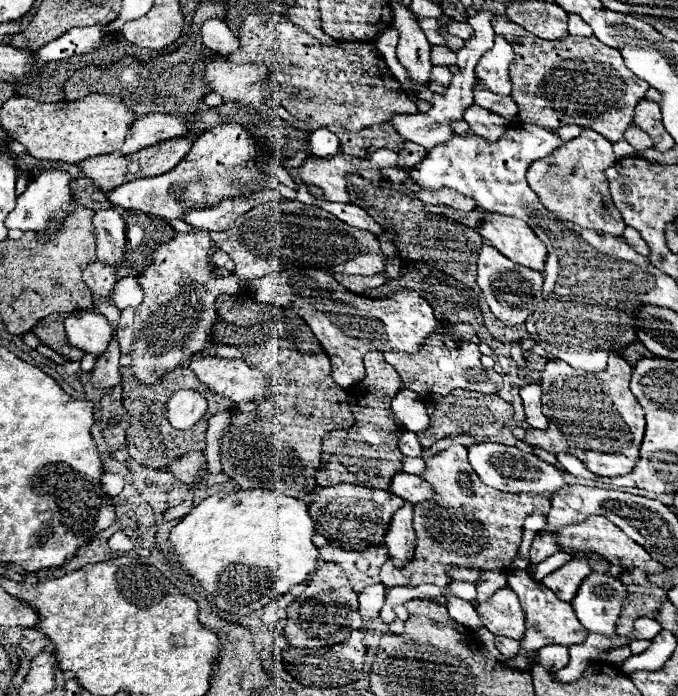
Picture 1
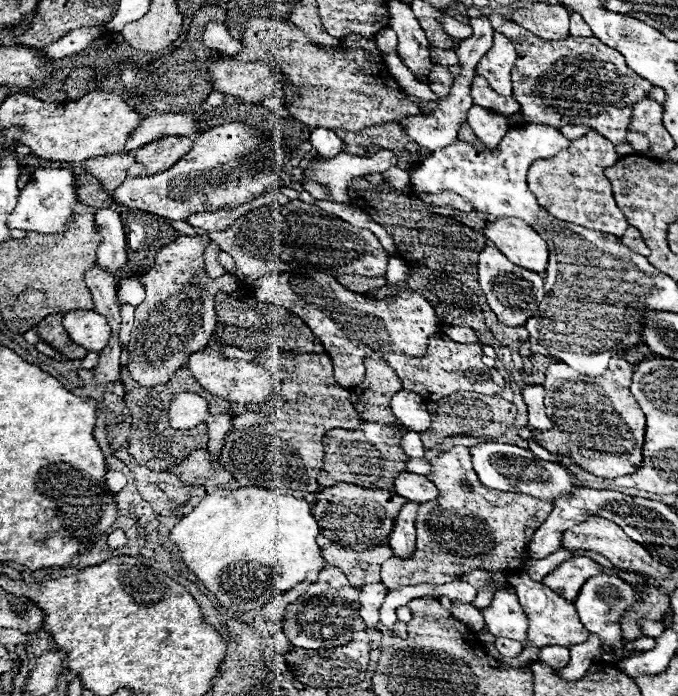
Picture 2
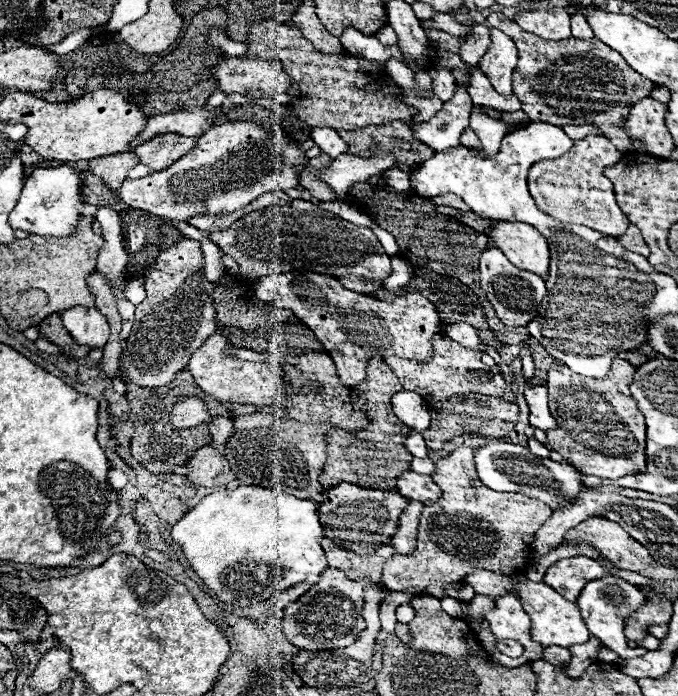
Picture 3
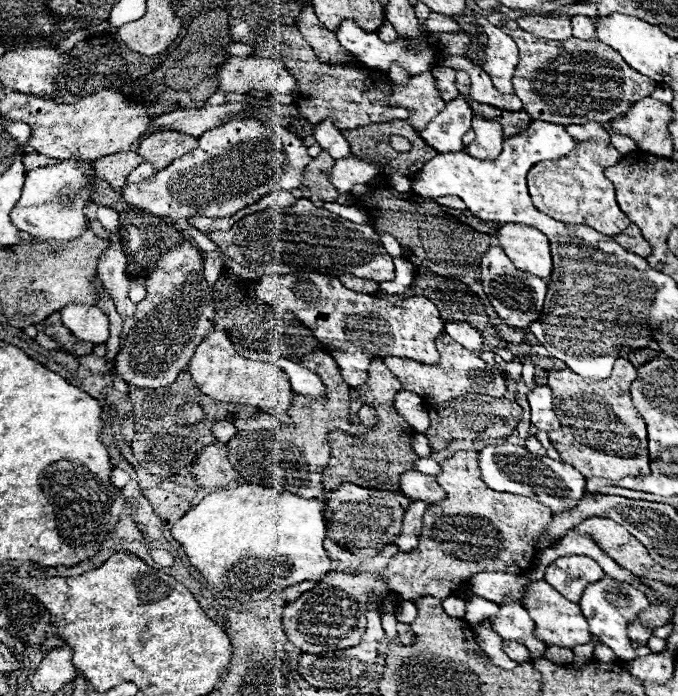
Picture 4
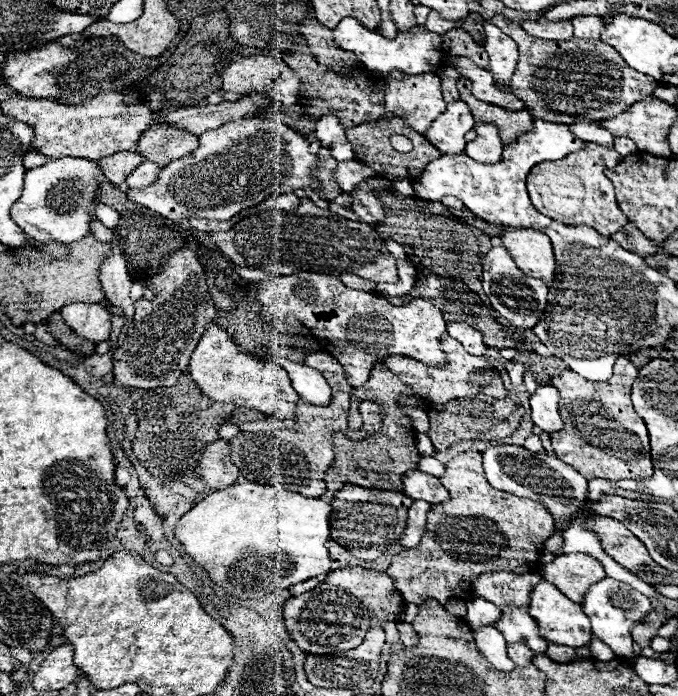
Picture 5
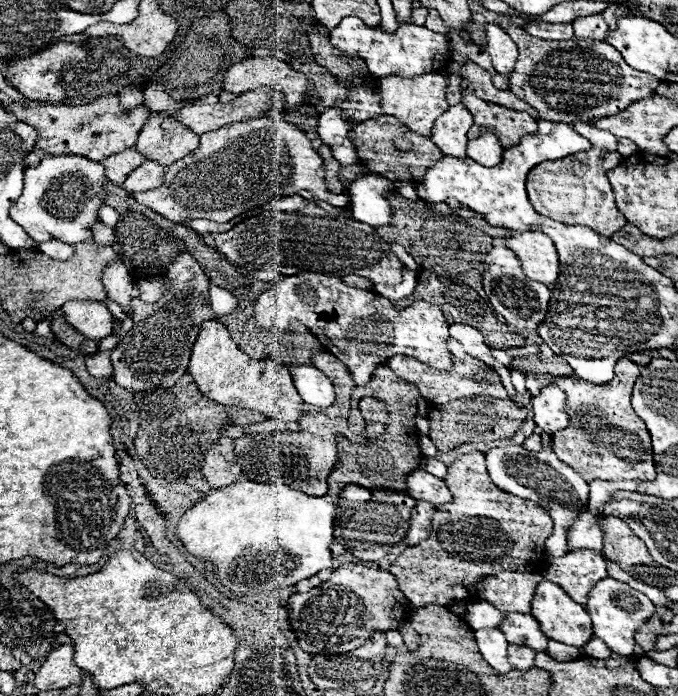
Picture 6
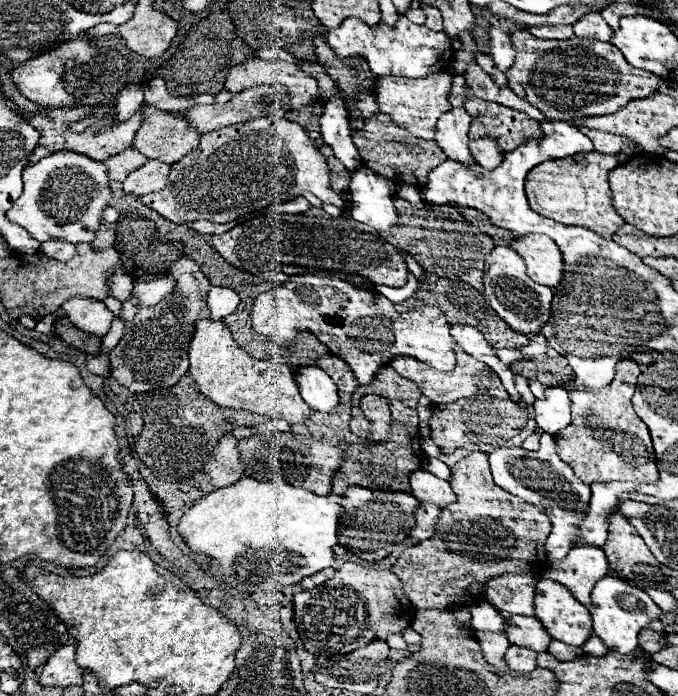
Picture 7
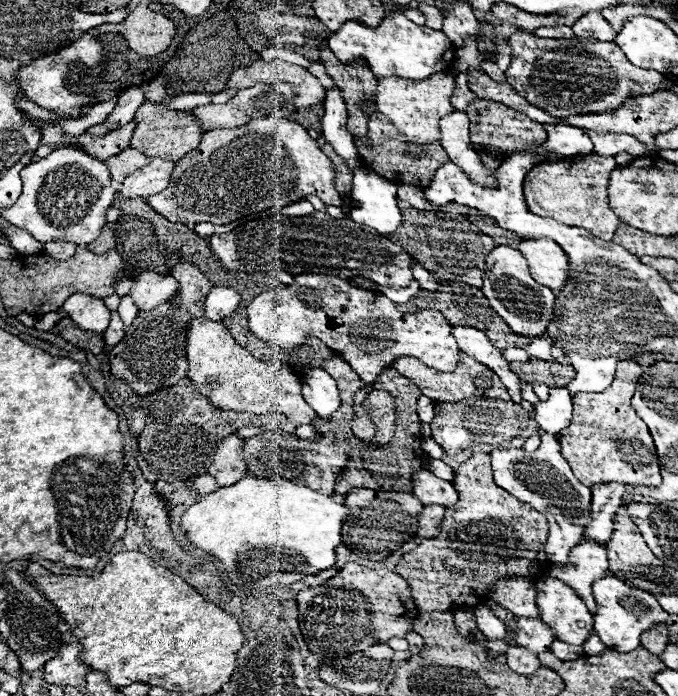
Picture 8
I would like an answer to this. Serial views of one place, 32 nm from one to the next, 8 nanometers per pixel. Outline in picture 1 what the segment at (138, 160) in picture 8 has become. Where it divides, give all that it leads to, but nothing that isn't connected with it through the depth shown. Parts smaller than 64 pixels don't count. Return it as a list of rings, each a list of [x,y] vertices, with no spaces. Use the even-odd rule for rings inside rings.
[[[106,154],[106,156],[90,156],[82,162],[78,162],[76,166],[82,170],[82,174],[86,178],[90,178],[102,192],[110,192],[112,188],[124,184],[126,180],[126,172],[128,172],[128,164],[130,164],[130,156],[114,156],[114,154]]]

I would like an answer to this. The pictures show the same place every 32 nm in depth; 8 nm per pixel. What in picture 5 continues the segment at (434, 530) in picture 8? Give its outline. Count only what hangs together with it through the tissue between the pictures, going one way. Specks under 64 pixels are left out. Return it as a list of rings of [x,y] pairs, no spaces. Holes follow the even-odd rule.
[[[416,500],[412,504],[412,508],[408,510],[408,518],[406,518],[406,528],[402,538],[398,540],[398,544],[402,548],[416,548],[416,544],[422,540],[424,536],[424,526],[426,526],[426,514],[430,510],[430,504],[424,504],[424,500]]]

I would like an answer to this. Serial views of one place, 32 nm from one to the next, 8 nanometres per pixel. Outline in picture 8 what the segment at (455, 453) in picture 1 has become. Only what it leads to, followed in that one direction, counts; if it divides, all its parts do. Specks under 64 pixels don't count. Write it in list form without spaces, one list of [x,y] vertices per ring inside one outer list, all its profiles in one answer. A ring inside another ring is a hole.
[[[476,452],[460,468],[454,468],[456,492],[460,502],[448,508],[440,522],[440,534],[422,540],[414,550],[406,552],[394,568],[408,586],[418,610],[452,612],[456,608],[472,608],[486,604],[488,590],[504,576],[534,576],[548,572],[544,552],[548,536],[548,520],[530,504],[516,500],[494,484],[490,454]]]

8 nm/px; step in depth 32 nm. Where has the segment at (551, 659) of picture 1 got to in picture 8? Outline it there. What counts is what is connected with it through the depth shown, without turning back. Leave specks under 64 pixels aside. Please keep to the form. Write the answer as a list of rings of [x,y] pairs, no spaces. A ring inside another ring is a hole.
[[[554,640],[550,650],[552,650],[552,654],[554,654],[556,658],[560,658],[560,660],[564,660],[564,662],[568,662],[568,660],[578,660],[578,658],[584,654],[582,646],[572,646],[572,644],[566,644],[566,642],[560,642],[560,640]]]

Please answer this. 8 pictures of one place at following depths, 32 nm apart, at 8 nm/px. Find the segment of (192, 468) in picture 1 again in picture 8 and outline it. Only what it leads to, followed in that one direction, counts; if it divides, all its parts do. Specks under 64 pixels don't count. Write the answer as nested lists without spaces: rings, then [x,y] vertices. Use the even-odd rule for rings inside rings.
[[[234,434],[226,436],[218,444],[206,472],[214,478],[218,488],[228,486],[228,484],[236,484],[240,478],[244,478],[246,464],[242,458],[242,440],[236,438]]]

